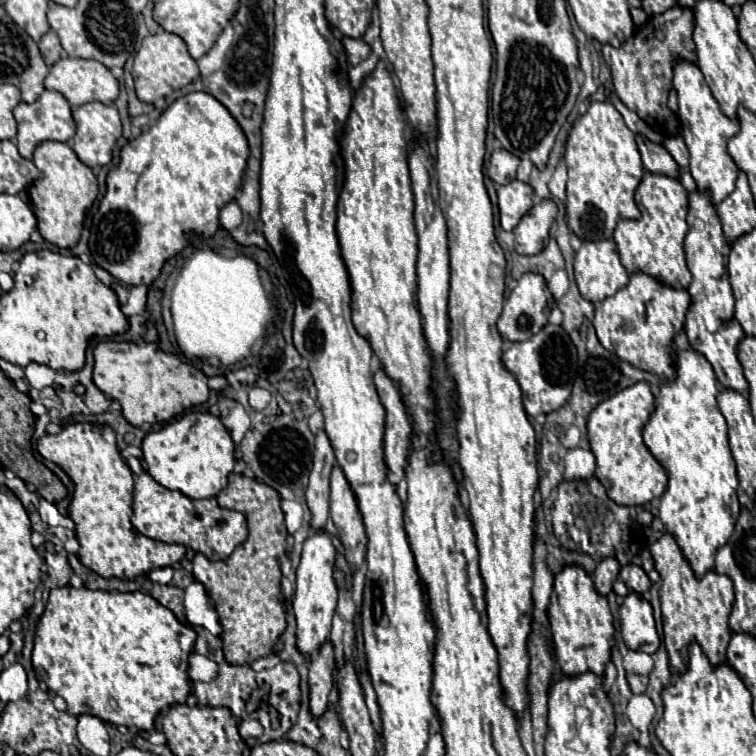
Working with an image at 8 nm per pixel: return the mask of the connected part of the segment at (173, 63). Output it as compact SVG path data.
M158 31L154 35L148 35L142 41L142 47L134 55L134 83L136 83L136 95L140 101L152 103L160 97L166 97L174 89L180 89L188 83L192 83L198 77L198 65L196 61L188 55L186 43L172 33Z

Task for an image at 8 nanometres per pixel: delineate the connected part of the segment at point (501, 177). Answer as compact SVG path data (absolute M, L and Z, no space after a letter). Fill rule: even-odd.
M496 149L490 157L490 163L488 163L488 177L498 185L510 183L512 179L516 179L518 163L520 163L518 157L510 155L504 149Z

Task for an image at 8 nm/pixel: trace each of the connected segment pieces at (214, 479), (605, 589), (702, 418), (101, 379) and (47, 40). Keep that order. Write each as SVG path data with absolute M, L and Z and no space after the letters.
M188 411L182 417L170 421L160 431L152 431L142 441L142 459L146 465L146 471L152 475L152 479L166 489L180 491L190 499L208 499L216 497L226 485L228 485L228 473L234 469L236 457L234 457L234 441L230 439L228 429L222 425L218 417L212 413L202 411Z
M616 559L600 561L594 571L594 585L596 585L598 593L608 595L612 591L612 585L614 585L618 573L620 573L620 563L616 563Z
M674 349L674 355L676 355L676 375L672 379L666 379L660 387L660 393L656 395L654 413L644 425L644 443L654 455L654 459L666 469L668 475L668 487L660 497L660 519L666 525L666 531L676 537L696 577L702 577L706 571L714 569L714 555L718 547L722 547L734 531L734 523L740 511L736 495L738 477L736 477L736 463L728 447L726 421L716 405L718 381L712 371L712 365L708 363L708 359L704 359L704 355L700 355L694 349Z
M98 343L94 347L92 379L104 395L122 405L124 419L134 427L142 427L144 423L166 423L184 409L208 399L208 377L194 365L180 361L174 353L164 353L156 343Z
M48 31L40 41L38 41L38 49L46 61L46 65L54 65L60 57L62 57L62 45L58 41L58 35L54 31Z

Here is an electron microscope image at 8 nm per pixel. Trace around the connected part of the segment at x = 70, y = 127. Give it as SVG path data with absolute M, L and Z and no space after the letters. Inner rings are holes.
M44 91L34 103L18 103L16 109L14 109L14 117L18 121L18 133L16 133L16 147L18 147L18 153L26 159L32 159L32 151L38 143L42 141L48 141L48 139L54 139L54 141L68 141L74 137L74 131L76 131L76 125L74 125L74 119L72 119L72 113L70 113L70 105L68 101L64 99L62 93L58 91Z

